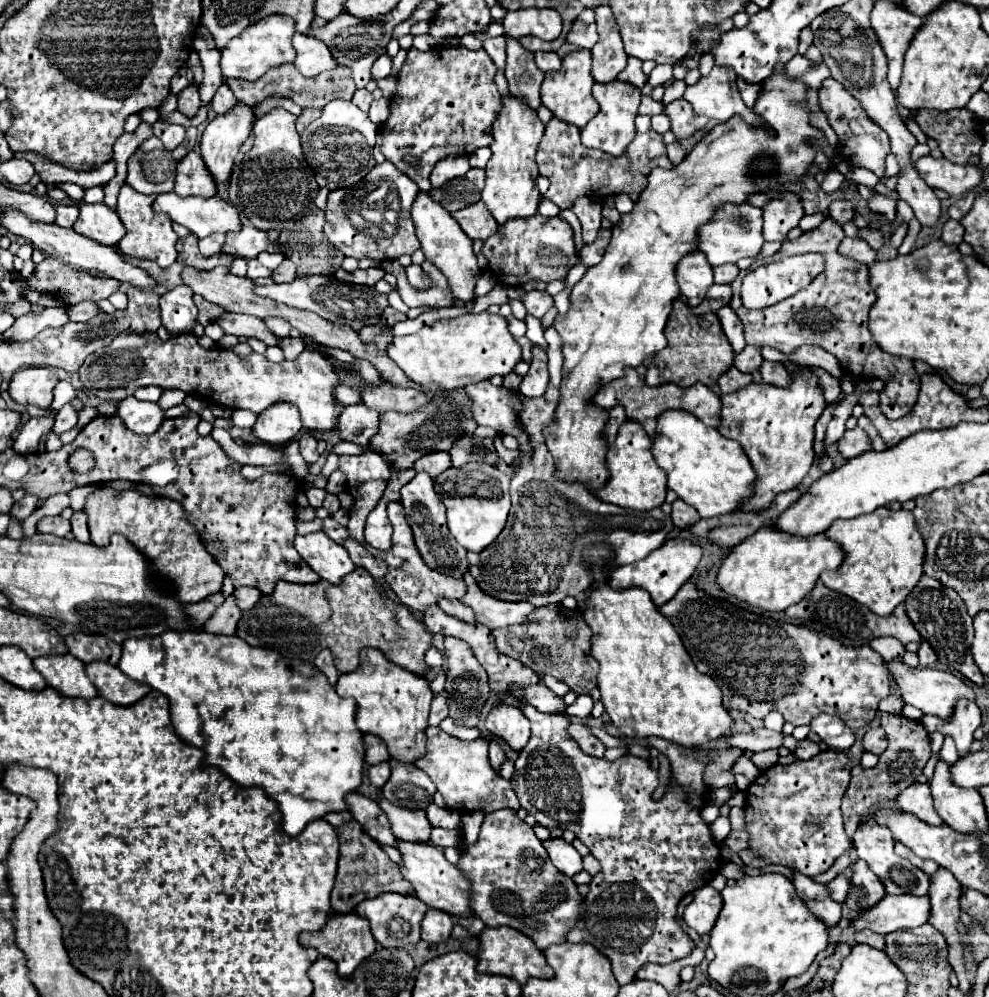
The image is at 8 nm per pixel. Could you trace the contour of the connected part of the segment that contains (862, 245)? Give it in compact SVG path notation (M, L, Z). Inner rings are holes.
M845 237L839 245L839 253L845 257L851 257L851 259L857 259L865 265L871 265L877 259L877 253L859 237L855 237L855 239Z

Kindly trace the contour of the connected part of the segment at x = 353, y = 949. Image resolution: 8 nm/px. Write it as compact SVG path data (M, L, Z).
M357 913L333 915L333 917L323 925L323 929L313 931L313 933L309 933L309 931L301 933L301 935L299 935L299 943L305 945L305 947L315 947L315 949L319 951L319 955L333 959L333 961L337 963L337 967L339 967L339 975L341 975L341 977L349 977L349 975L355 971L355 967L357 967L363 959L367 959L367 957L375 951L375 947L377 947L377 941L373 939L371 929L369 929L369 921L365 921L365 919L359 917Z

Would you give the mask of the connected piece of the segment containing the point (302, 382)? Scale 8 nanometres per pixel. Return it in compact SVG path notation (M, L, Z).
M119 333L97 359L87 363L87 375L97 379L93 391L99 399L121 401L139 387L157 385L163 389L181 389L185 393L201 395L211 403L221 403L231 409L247 409L259 415L275 403L293 403L301 411L303 427L315 433L333 431L343 405L335 399L335 389L341 383L329 361L317 351L303 351L295 361L271 363L265 355L251 353L247 357L235 355L231 349L199 347L193 335L179 335L169 341L157 339L153 333Z

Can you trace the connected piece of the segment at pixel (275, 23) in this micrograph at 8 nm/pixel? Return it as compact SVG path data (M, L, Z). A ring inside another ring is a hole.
M269 15L265 19L259 19L257 23L251 23L239 37L231 39L223 47L223 51L221 51L223 79L257 81L271 67L277 67L283 63L293 63L293 59L295 59L295 51L291 45L293 33L295 33L295 23L287 15Z

